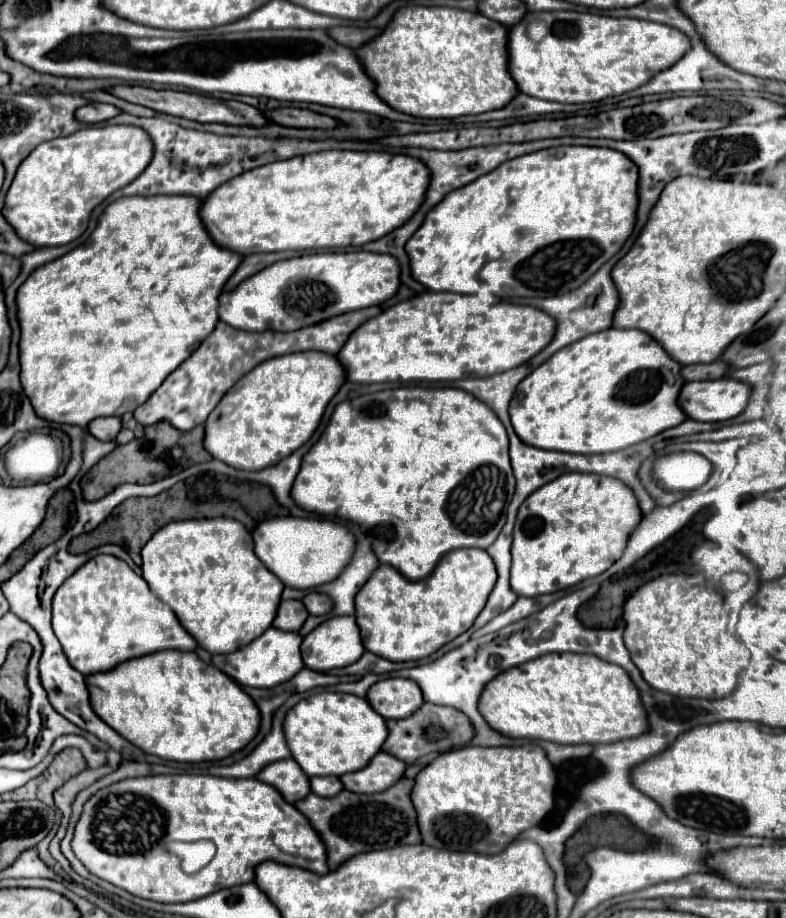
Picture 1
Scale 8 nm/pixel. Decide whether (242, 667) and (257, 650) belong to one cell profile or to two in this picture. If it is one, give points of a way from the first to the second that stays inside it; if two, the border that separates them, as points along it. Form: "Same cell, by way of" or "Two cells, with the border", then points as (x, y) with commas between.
Same cell, by way of (245, 667)

